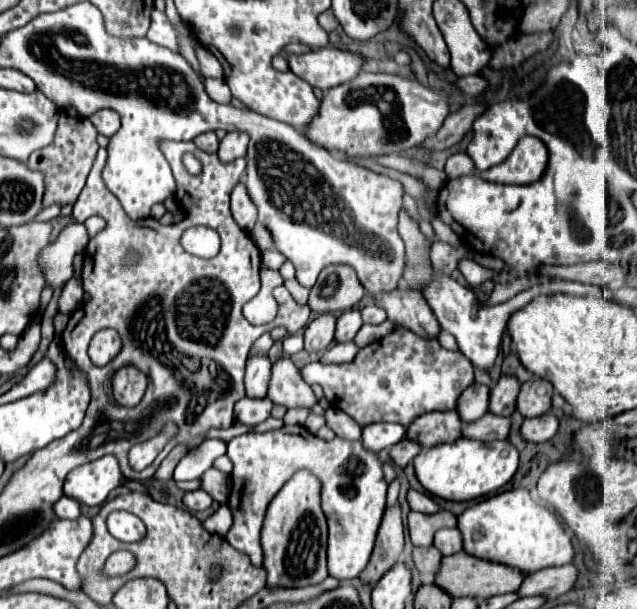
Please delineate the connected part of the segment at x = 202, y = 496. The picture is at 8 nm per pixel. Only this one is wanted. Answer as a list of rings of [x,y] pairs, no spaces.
[[[198,489],[198,491],[186,493],[184,495],[184,503],[186,503],[186,507],[190,511],[204,511],[204,509],[208,509],[212,505],[212,497],[206,491]]]

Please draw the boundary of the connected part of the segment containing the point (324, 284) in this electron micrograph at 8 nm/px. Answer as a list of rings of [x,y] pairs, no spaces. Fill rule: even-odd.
[[[328,265],[310,289],[308,305],[316,313],[342,313],[358,305],[364,289],[348,265]]]

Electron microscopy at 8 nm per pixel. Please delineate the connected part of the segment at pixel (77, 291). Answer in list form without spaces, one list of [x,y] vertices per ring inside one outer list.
[[[78,253],[78,257],[74,259],[74,277],[62,287],[62,293],[60,293],[60,299],[58,299],[58,309],[64,315],[70,315],[82,303],[84,291],[82,291],[80,275],[82,275],[82,255]]]

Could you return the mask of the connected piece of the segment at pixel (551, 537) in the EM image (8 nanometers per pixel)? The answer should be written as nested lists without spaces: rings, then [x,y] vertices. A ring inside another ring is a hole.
[[[510,489],[474,503],[458,515],[458,531],[462,533],[466,553],[510,565],[524,575],[544,567],[566,565],[574,559],[572,537],[568,531],[560,525],[558,517],[548,507],[536,503],[526,489]]]

